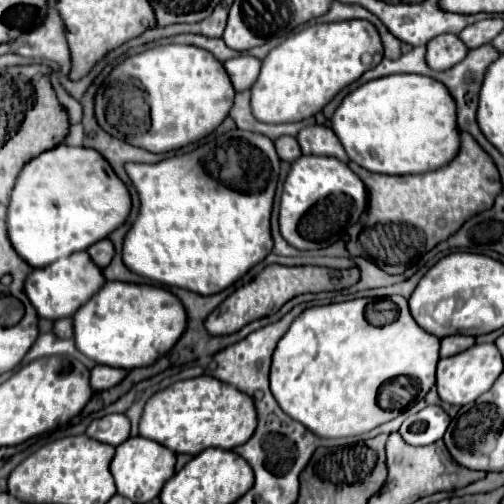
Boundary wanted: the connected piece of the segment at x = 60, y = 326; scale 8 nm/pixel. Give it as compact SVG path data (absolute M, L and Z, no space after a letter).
M60 318L54 322L54 328L52 332L58 336L58 338L72 338L72 330L70 330L70 318Z

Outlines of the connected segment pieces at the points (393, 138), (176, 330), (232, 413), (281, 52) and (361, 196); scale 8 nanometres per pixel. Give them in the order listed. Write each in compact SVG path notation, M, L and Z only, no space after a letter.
M396 74L370 80L342 100L330 122L348 158L378 174L430 172L458 152L454 100L446 86L426 76Z
M106 282L76 314L74 314L76 348L94 360L114 368L150 366L162 358L182 336L186 328L186 310L178 298L158 286Z
M198 376L198 378L190 378L190 380L180 380L160 392L156 392L144 406L142 418L140 418L140 436L154 440L166 448L170 448L174 454L198 454L206 448L226 448L232 450L238 444L248 442L248 438L254 434L256 428L256 410L254 410L254 402L250 396L242 394L240 390L236 390L234 386L220 382L212 376Z
M368 20L314 24L288 36L262 60L262 70L250 88L252 114L266 124L300 122L320 112L344 86L358 80L384 58L382 42Z
M300 156L298 160L292 162L286 182L284 182L284 190L280 198L280 216L278 216L280 234L290 246L298 250L326 248L334 244L336 240L340 240L340 236L344 234L348 226L358 222L360 214L366 208L366 198L368 196L366 196L366 188L362 180L348 168L348 164L330 156Z

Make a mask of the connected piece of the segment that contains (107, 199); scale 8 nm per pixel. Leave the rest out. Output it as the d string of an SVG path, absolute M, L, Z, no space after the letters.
M56 146L32 158L16 178L8 202L8 238L32 268L42 268L108 238L128 218L132 200L110 164L90 148Z

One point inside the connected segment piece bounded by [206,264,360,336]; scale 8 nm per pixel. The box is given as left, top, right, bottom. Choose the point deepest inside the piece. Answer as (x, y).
(275, 285)

